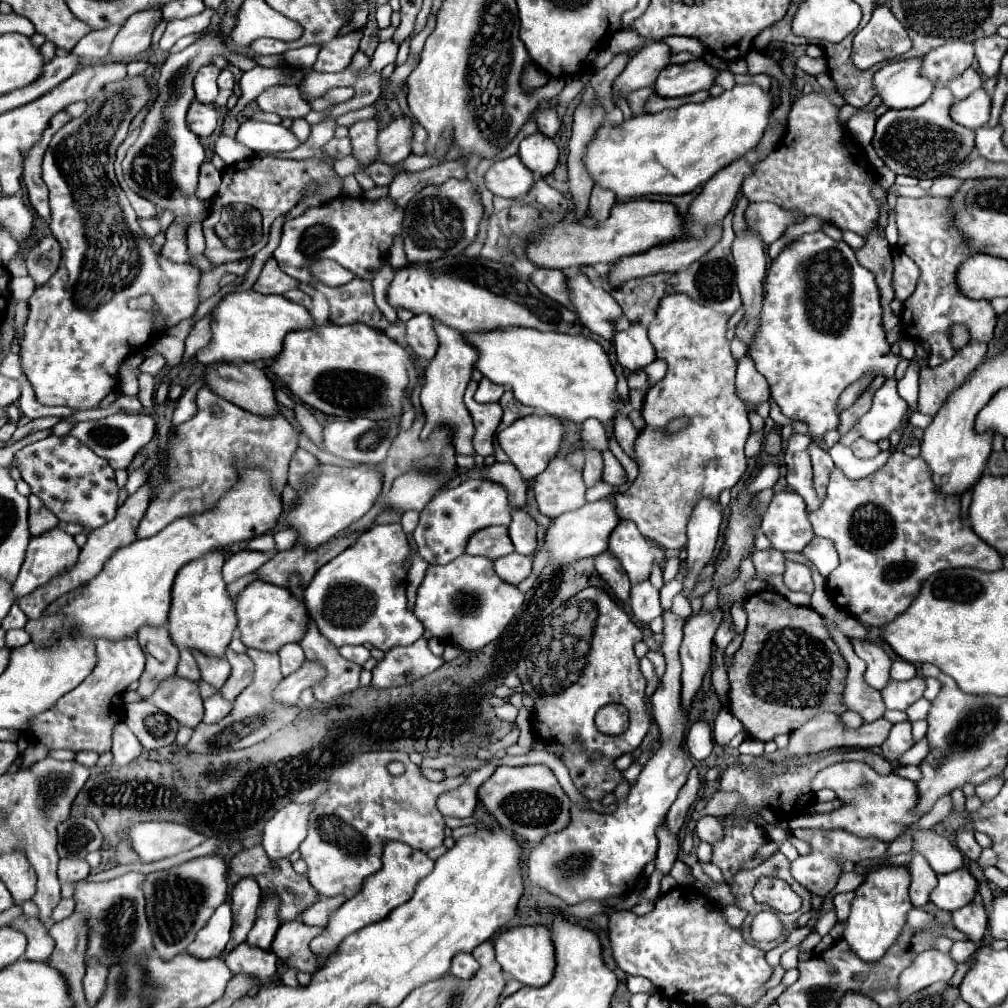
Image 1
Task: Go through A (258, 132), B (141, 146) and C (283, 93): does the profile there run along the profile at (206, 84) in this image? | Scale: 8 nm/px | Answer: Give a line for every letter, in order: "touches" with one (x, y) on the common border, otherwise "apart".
A: apart
B: touches (194, 79)
C: apart

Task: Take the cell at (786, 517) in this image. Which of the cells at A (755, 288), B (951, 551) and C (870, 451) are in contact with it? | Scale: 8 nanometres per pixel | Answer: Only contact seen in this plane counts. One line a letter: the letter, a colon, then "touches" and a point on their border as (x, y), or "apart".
A: apart
B: touches (811, 524)
C: apart

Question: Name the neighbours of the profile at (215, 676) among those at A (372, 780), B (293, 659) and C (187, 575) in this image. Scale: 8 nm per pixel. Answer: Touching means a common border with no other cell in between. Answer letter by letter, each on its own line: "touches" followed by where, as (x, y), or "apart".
A: apart
B: apart
C: touches (208, 655)

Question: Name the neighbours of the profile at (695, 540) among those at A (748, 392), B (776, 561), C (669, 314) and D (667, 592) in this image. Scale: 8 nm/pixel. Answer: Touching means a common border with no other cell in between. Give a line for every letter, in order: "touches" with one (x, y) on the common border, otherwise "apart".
A: apart
B: apart
C: touches (691, 516)
D: touches (683, 576)

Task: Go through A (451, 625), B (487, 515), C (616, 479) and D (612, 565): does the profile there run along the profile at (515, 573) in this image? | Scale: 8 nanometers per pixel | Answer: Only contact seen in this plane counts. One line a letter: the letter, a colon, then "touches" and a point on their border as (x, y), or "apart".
A: touches (501, 577)
B: apart
C: apart
D: apart

